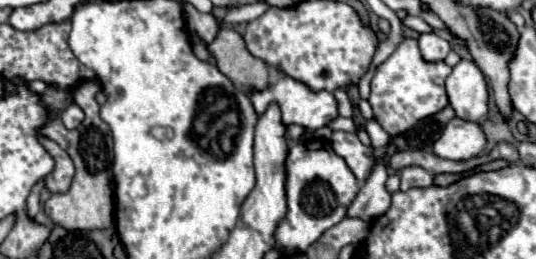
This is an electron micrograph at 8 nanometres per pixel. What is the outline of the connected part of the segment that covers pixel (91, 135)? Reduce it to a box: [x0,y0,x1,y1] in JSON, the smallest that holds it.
[41,81,115,231]

